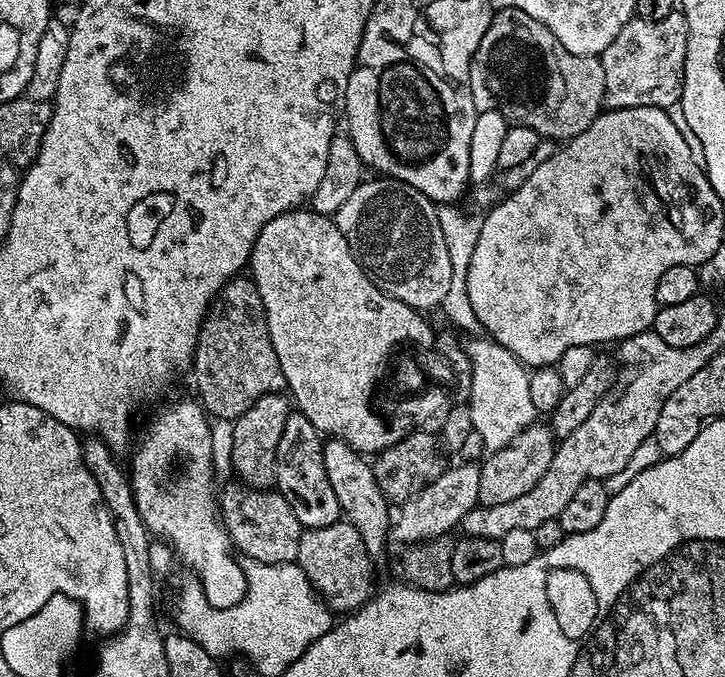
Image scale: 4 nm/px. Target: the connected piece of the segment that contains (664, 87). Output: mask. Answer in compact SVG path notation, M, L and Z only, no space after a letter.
M677 10L661 20L634 18L618 30L618 38L606 46L599 60L606 74L604 102L614 108L662 108L679 101L684 89L684 63L688 27L684 13Z

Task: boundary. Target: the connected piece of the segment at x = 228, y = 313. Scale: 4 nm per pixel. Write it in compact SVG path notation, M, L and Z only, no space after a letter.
M241 274L229 280L209 304L200 327L191 372L196 379L195 395L205 413L225 422L246 414L258 398L285 391L282 366L278 366L278 354L274 354L274 342L270 342L268 311L262 306L256 283L247 275Z

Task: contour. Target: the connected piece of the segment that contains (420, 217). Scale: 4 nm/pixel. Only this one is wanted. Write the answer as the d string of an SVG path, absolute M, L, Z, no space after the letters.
M365 179L342 202L335 222L346 238L360 267L387 294L417 310L439 309L449 289L451 262L442 228L433 204L426 194L400 180Z

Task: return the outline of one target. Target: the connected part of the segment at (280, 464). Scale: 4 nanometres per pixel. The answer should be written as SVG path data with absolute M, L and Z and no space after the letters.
M299 410L289 411L282 426L282 438L278 438L275 487L284 496L297 501L300 499L304 503L304 512L302 508L299 517L305 529L330 526L341 515L338 498L334 498L334 490L330 490L330 482L326 478L323 453L321 433L316 431L316 427Z

